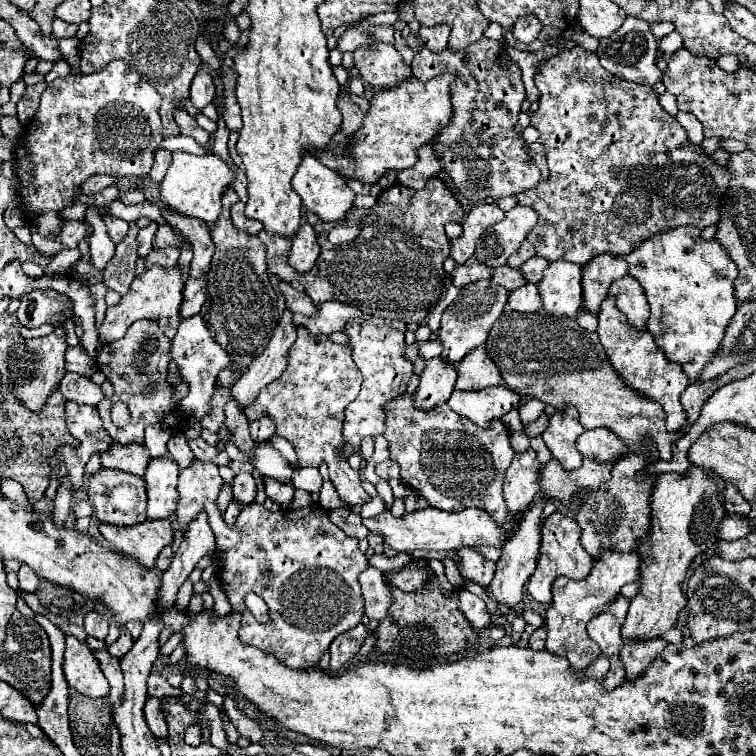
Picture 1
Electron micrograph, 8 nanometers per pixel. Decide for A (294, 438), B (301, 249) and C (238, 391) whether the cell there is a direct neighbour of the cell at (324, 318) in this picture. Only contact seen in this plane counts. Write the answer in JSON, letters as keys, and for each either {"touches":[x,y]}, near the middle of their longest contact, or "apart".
{"A":{"touches":[312,332]},"B":"apart","C":{"touches":[293,320]}}

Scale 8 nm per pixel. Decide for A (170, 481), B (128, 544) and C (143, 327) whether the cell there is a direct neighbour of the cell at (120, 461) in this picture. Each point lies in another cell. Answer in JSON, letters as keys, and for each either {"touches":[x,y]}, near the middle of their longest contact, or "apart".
{"A":{"touches":[146,467]},"B":"apart","C":{"touches":[127,443]}}

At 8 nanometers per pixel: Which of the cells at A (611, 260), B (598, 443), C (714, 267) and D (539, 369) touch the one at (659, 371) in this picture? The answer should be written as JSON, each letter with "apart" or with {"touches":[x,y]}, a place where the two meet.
{"A":{"touches":[602,303]},"B":"apart","C":{"touches":[665,356]},"D":{"touches":[634,388]}}

